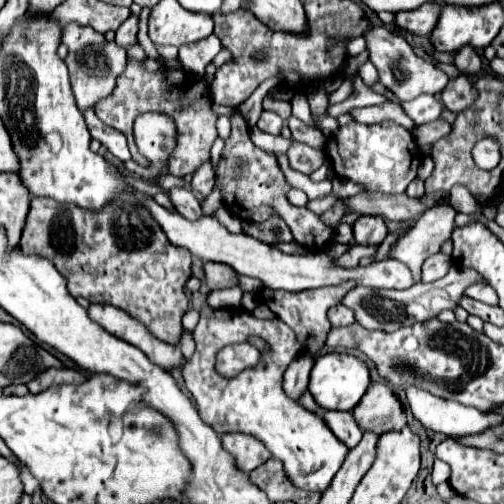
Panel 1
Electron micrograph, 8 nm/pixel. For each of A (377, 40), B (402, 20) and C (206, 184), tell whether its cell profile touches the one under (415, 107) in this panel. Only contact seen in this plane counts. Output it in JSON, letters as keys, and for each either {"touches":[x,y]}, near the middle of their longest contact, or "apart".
{"A":{"touches":[418,95]},"B":"apart","C":"apart"}

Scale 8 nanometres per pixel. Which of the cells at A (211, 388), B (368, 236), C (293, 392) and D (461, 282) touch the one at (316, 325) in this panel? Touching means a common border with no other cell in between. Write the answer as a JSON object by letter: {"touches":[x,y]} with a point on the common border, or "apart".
{"A":{"touches":[292,331]},"B":"apart","C":{"touches":[308,355]},"D":{"touches":[346,293]}}

